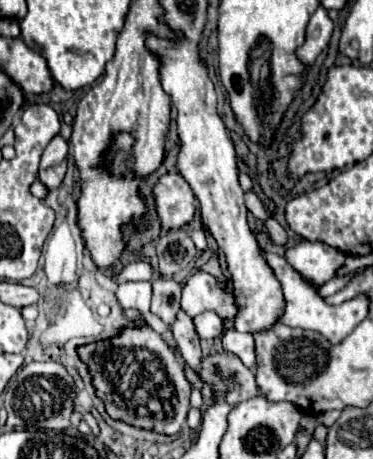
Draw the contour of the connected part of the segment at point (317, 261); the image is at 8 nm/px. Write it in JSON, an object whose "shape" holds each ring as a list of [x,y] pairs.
{"shape":[[[301,240],[299,244],[285,248],[285,260],[299,274],[311,278],[315,286],[321,286],[335,276],[335,270],[343,264],[345,254],[323,242]]]}

